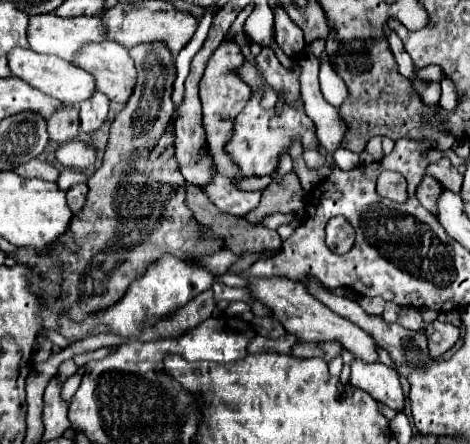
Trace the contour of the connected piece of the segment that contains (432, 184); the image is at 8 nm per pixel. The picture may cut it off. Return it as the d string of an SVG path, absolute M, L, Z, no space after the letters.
M424 177L422 179L422 185L418 187L418 191L416 191L416 197L418 197L418 201L422 203L422 207L426 207L432 215L436 215L438 213L438 207L436 207L436 201L438 201L438 197L442 195L442 187L438 185L438 181L434 181L432 177Z

